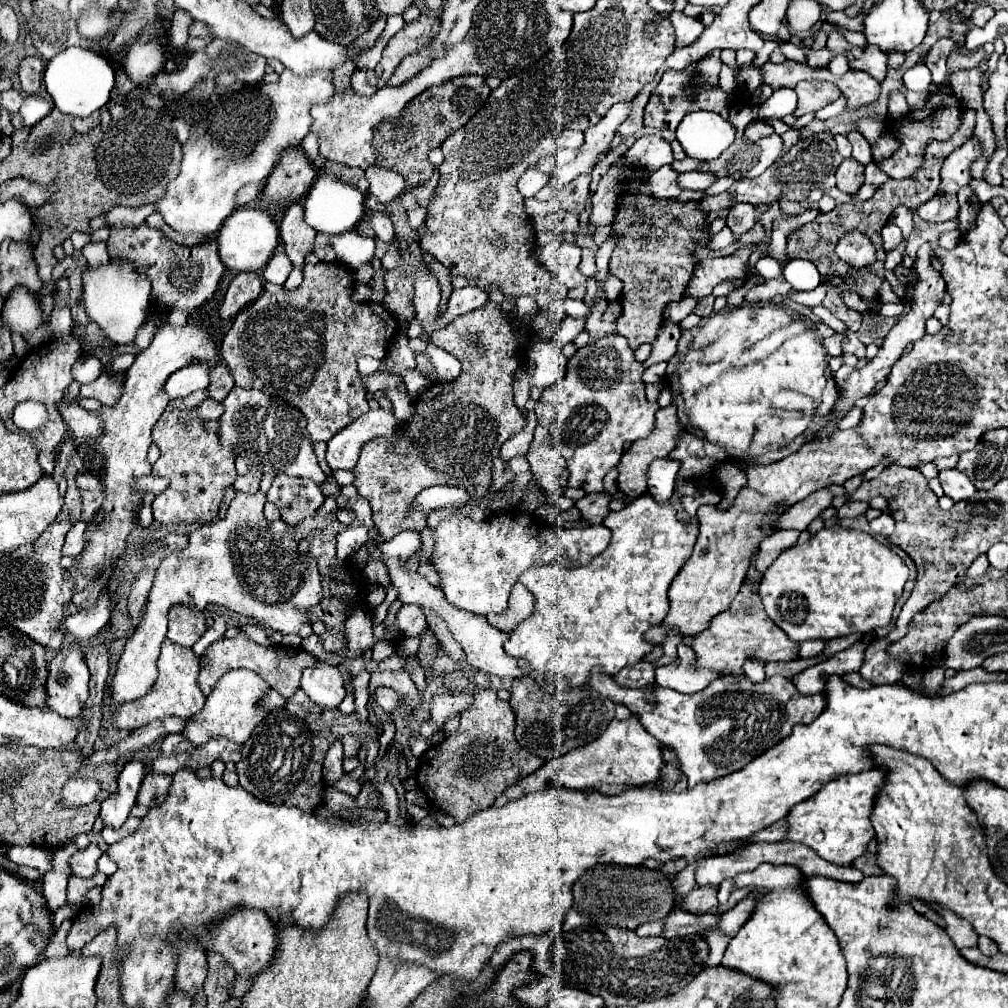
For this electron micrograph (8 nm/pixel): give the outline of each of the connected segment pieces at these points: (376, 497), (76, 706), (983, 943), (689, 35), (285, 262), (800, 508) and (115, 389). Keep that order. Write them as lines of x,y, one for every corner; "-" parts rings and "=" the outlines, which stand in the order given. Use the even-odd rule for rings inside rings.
485,302
485,306
473,310
471,314
459,316
455,322
449,326
435,330
429,334
429,340
455,354
463,362
463,372
457,380
453,382
443,382
443,384
433,384
429,386
417,400
415,400
415,410
413,416
405,422
405,428
399,428
389,438
373,438
369,440
359,456
359,462
353,470
355,474
355,488
359,496
367,498
371,508
373,508
373,524
387,540
391,540
395,534
403,530
415,530
419,526
415,524
415,512
411,510
411,504
415,496
429,488
429,486
457,486
457,488
473,488
477,484
489,486
491,484
491,466
493,460
499,456
499,448
507,438
511,438
515,432
519,432
525,426
525,416
515,408
513,404
513,382
515,382
515,372
521,366
521,360
525,362
527,358
527,344
529,344
529,322
525,318
505,318
503,310
495,302
-
513,322
523,322
519,324
523,332
515,332
-
407,436
411,440
411,446
407,452
397,452
395,442
399,438
=
63,648
49,664
47,704
59,716
79,716
89,698
89,668
81,648
=
979,936
979,944
977,944
977,948
979,948
985,956
995,956
995,954
999,952
997,944
995,944
991,938
987,938
987,936
=
671,12
669,18
671,18
671,24
675,26
675,34
677,34
675,46
677,48
693,44
703,34
703,30
705,30
705,26
701,24
701,20
689,18
683,12
=
275,252
263,270
263,280
283,286
289,274
291,274
291,260
287,258
285,252
=
819,490
815,494
809,494
807,498
803,498
797,504
793,504
791,508
787,508
779,516
777,530
787,530
787,528
805,530
809,526
809,522
815,520
821,514
823,508
831,506
831,500
833,500
833,496
827,490
=
103,372
91,384
81,386
81,398
95,398
103,406
115,406
121,394
123,394
123,382
115,376
109,376
107,372

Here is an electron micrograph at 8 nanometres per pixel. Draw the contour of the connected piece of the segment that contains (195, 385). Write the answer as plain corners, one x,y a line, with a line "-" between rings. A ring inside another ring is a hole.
197,362
171,374
171,378
165,384
165,392
169,394
169,398
185,398
191,392
203,390
207,386
209,386
209,366

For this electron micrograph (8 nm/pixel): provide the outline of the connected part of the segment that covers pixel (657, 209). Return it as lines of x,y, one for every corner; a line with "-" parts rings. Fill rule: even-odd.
635,166
627,168
627,180
617,200
617,214
613,222
613,234
617,246
611,254
611,274
617,276
625,288
621,292
623,316
615,320
617,332
629,340
635,350
645,342
655,342
659,326
663,324
663,312
669,302
677,302
685,296
689,280
693,278
697,256
695,246
707,248
713,234
709,234
707,212
701,210
699,200
679,202
675,198
655,198
649,194
647,174

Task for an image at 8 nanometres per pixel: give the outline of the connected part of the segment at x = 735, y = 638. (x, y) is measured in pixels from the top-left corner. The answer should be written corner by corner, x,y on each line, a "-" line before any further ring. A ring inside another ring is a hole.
757,552
751,556
747,578
739,594
731,602
731,606
713,616
713,620
703,632
689,638
691,640
689,648
695,652
695,666
709,668
723,676
743,676
745,674
743,666
747,660
761,660
767,664
767,662
789,662
797,658
797,646
783,634
783,630
779,630
779,626
775,626
775,622
771,622
771,618
767,618
759,592
753,590
755,580
761,580
761,572
755,568
755,562

